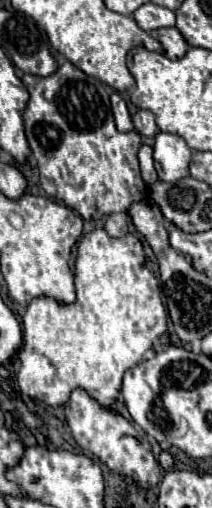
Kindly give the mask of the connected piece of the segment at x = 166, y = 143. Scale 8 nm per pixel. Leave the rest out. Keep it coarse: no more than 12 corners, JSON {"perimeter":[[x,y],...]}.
{"perimeter":[[156,134],[160,180],[186,178],[192,150],[182,136]]}

